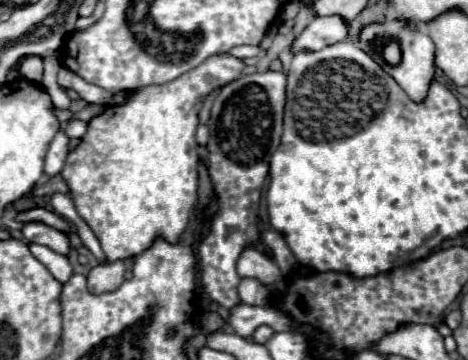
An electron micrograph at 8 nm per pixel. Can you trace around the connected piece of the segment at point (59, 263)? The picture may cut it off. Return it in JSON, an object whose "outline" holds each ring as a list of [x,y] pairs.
{"outline":[[[31,243],[29,245],[31,253],[51,271],[51,275],[59,281],[59,283],[67,283],[69,277],[71,277],[71,265],[69,265],[69,259],[51,251],[49,247],[43,247],[43,245],[37,245],[37,243]]]}

